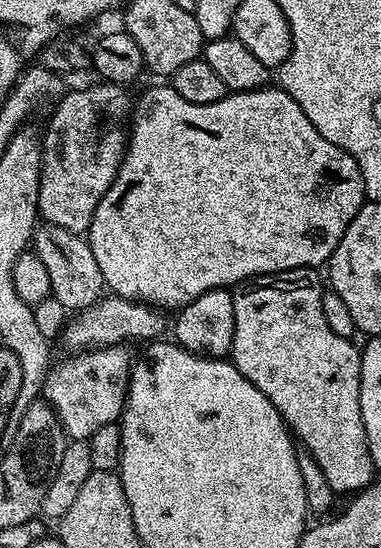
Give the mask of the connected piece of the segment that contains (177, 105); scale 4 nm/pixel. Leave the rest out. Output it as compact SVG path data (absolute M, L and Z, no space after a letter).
M170 86L148 88L141 94L140 100L138 96L135 101L128 133L128 149L124 151L124 160L120 163L110 190L106 190L102 202L98 202L98 210L94 210L86 239L90 250L94 252L105 285L115 295L123 300L139 300L142 304L151 304L157 310L179 310L210 290L231 289L254 276L270 276L273 272L295 268L319 269L327 265L342 234L346 234L346 226L350 226L354 214L358 214L365 202L364 183L358 162L354 162L346 150L334 146L334 142L326 142L326 138L314 130L314 122L302 114L302 106L298 106L298 102L294 102L294 98L290 98L290 94L286 94L283 88L269 86L249 92L233 92L213 104L186 102L186 98L182 98L182 94Z

